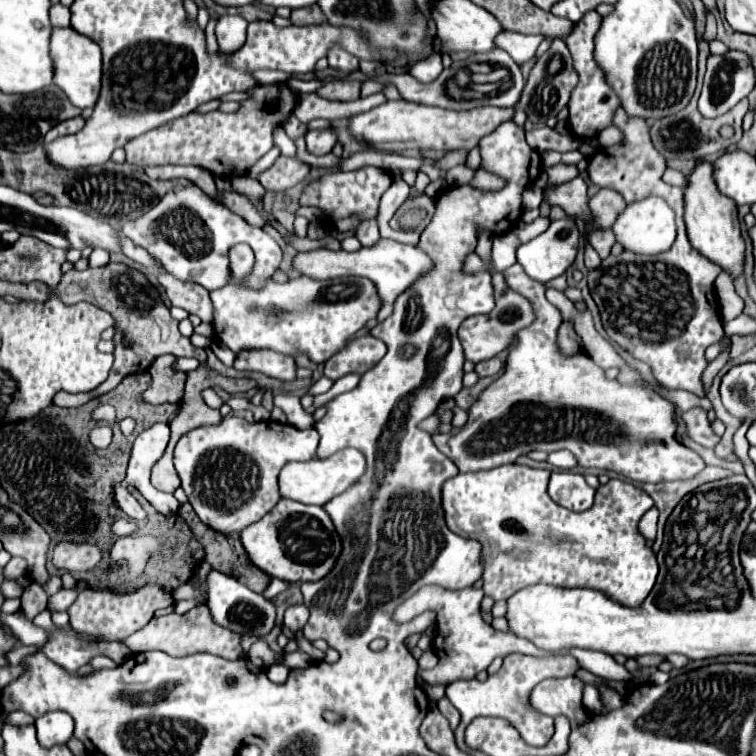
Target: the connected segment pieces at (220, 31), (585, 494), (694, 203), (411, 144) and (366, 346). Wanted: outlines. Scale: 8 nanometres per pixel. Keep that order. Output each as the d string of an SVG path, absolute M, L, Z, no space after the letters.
M221 16L217 20L217 42L221 52L235 52L243 46L245 42L245 32L247 32L249 22L241 16Z
M567 470L551 474L549 496L557 504L575 512L589 510L595 502L595 490L585 482L585 478L577 472L567 472Z
M707 162L697 164L693 174L689 176L689 184L685 188L685 224L687 238L695 250L713 260L713 264L717 264L731 278L743 276L745 240L741 236L741 226L737 218L737 204L733 204L733 200L717 190L713 180L713 166Z
M387 100L377 108L367 112L353 114L349 118L347 130L349 134L361 142L369 144L377 150L385 152L401 152L405 148L433 148L433 150L455 150L455 148L473 148L483 136L491 134L501 122L513 118L513 108L473 108L473 110L441 110L433 106L423 106L405 100Z
M357 336L353 338L343 350L331 356L331 360L325 362L325 376L331 380L339 380L345 374L351 372L367 372L371 366L375 366L383 356L387 348L385 342L375 336Z

